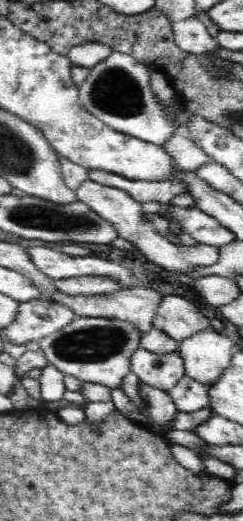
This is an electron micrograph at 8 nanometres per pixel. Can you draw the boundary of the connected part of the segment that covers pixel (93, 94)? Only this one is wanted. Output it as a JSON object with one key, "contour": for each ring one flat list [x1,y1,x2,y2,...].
{"contour":[[112,51,101,63,94,65,90,69,87,79,79,86,79,96,83,108,95,117,98,117,107,127,114,129,117,133,124,133,131,137,137,137,141,141,148,141,155,145,163,145,176,131,181,131,174,127,172,119,168,117,168,111,162,109,159,100,149,86,149,70,146,64,137,61,135,57,126,53]]}

